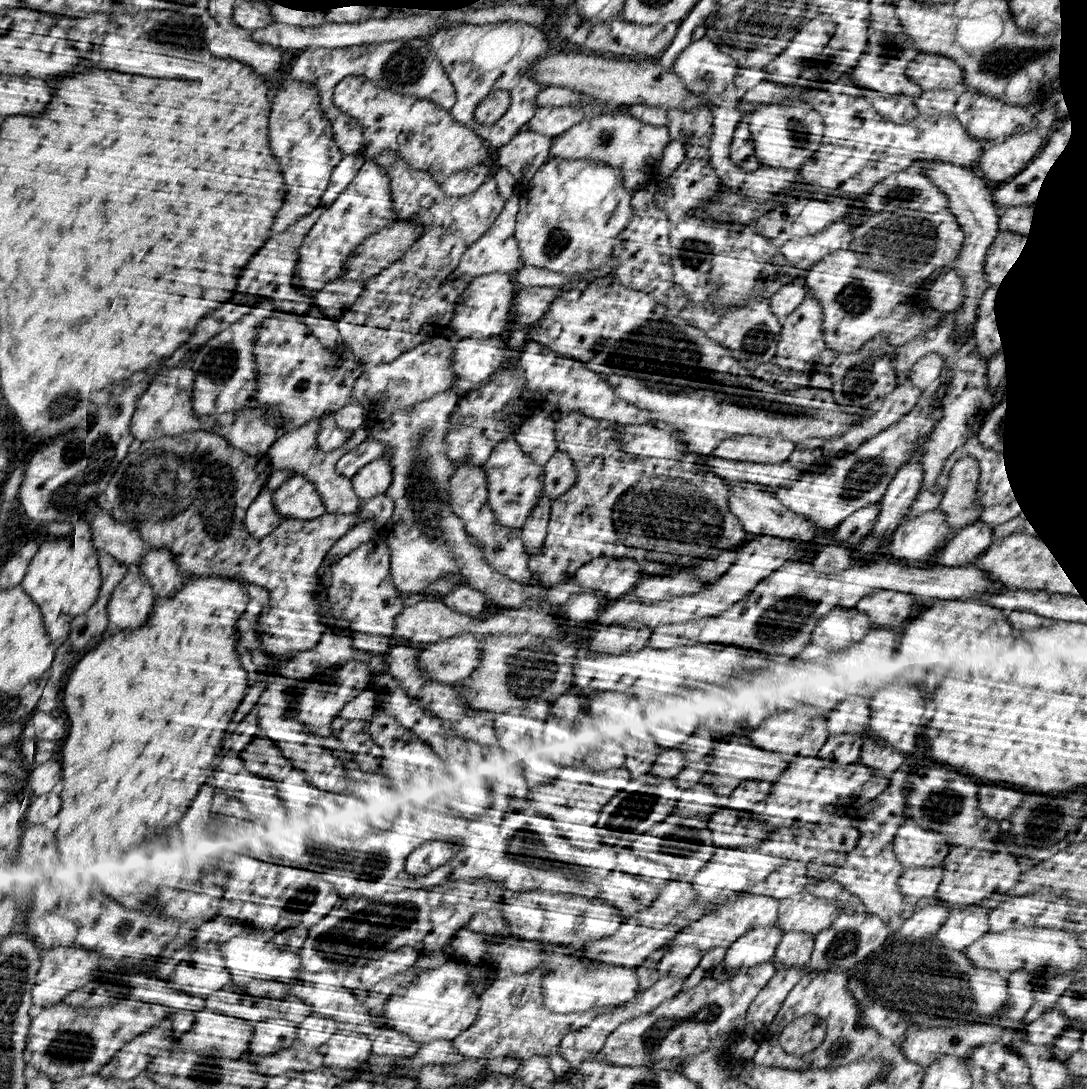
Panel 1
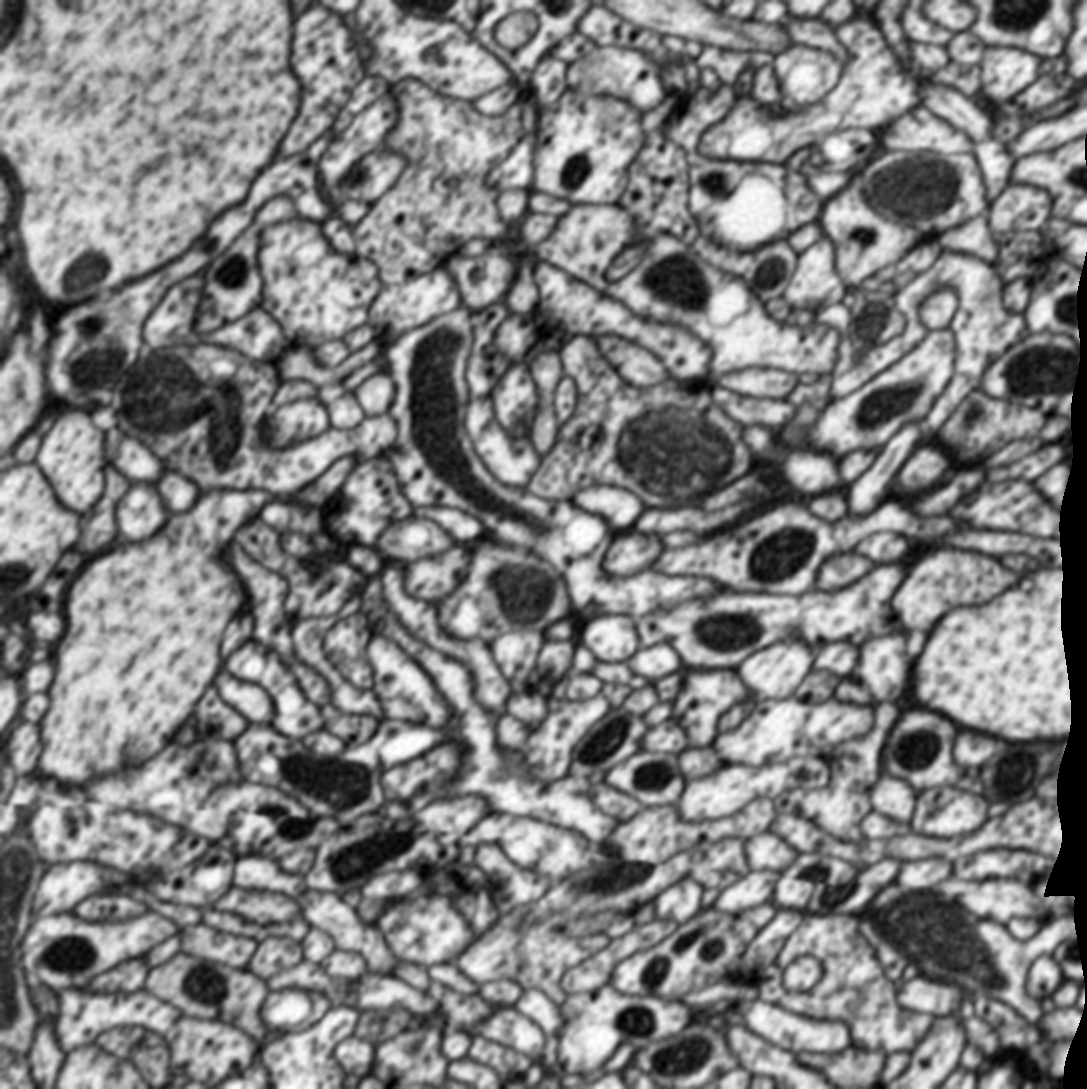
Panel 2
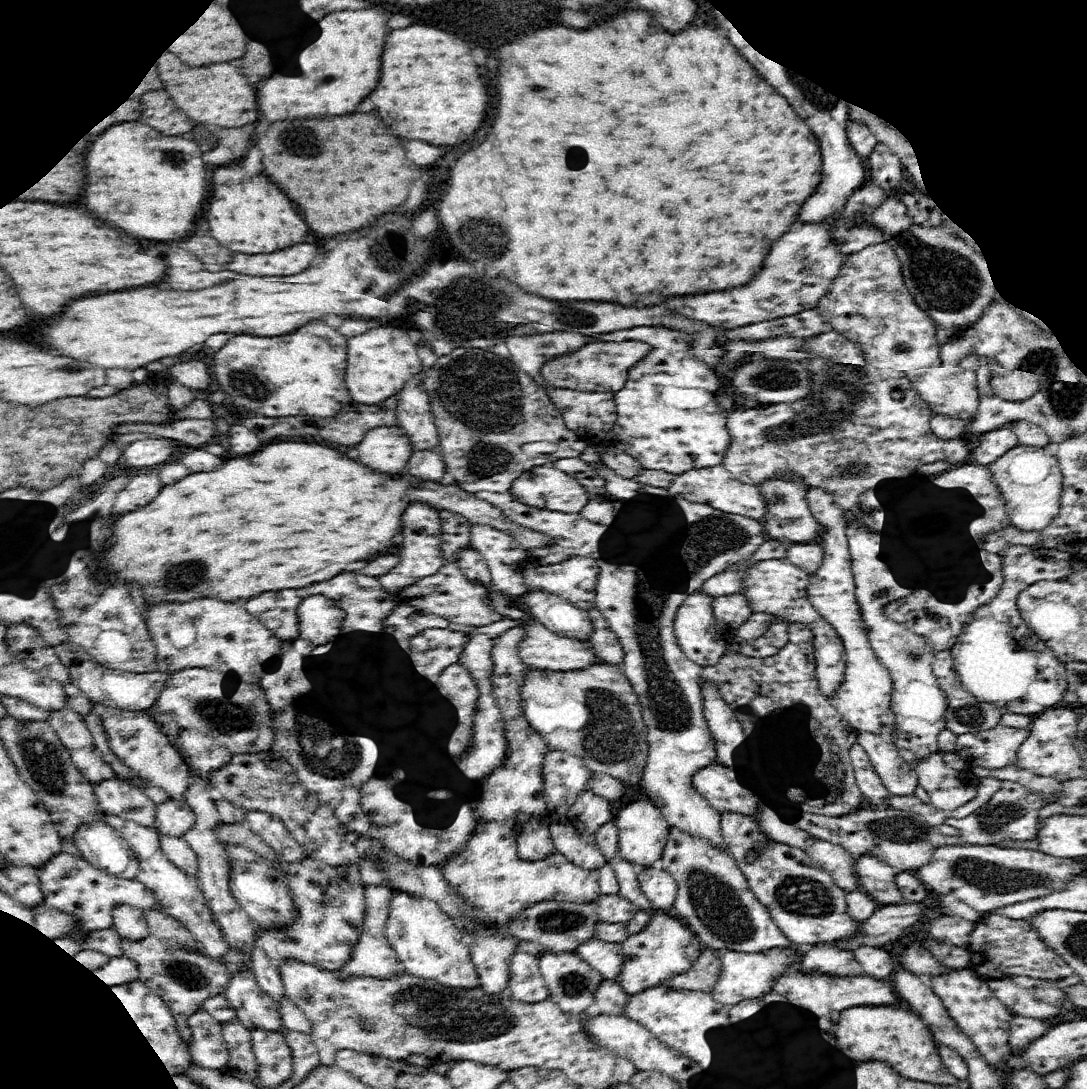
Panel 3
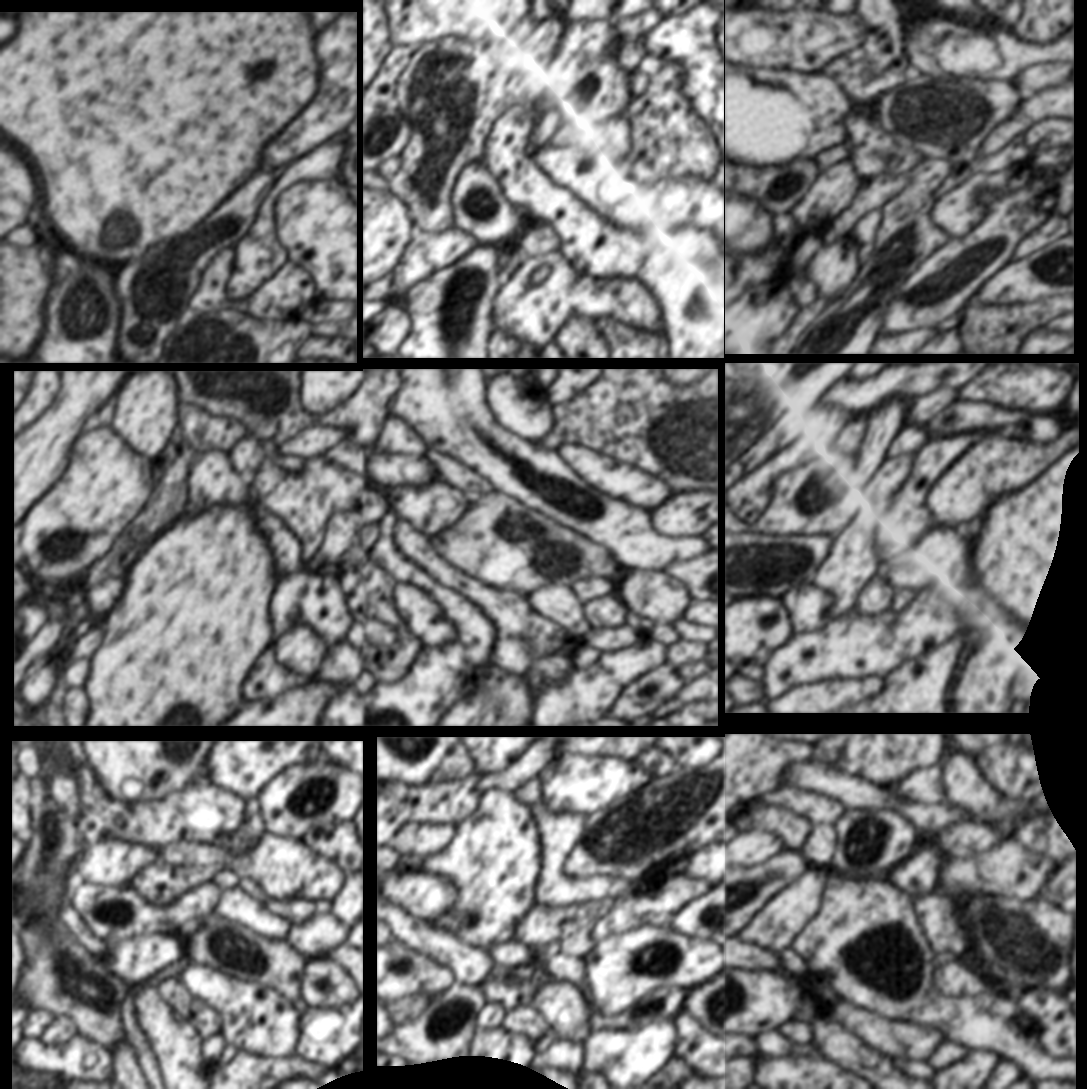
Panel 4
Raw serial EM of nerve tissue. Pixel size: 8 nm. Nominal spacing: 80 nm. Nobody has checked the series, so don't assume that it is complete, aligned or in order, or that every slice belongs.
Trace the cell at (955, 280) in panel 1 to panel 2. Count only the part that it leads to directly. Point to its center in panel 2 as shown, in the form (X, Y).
(973, 237)

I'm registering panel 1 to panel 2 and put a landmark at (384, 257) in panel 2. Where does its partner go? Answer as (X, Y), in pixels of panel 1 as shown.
(370, 342)

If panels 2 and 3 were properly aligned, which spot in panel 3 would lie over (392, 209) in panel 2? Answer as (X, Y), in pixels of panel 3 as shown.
(781, 423)

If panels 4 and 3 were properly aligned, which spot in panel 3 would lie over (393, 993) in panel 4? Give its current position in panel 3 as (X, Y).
(159, 908)

